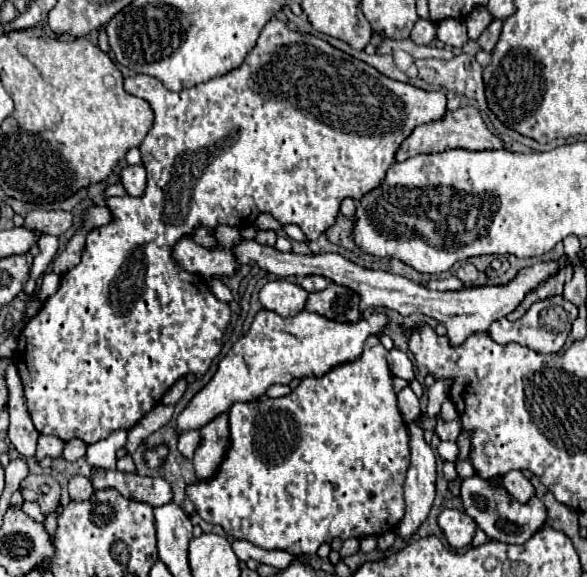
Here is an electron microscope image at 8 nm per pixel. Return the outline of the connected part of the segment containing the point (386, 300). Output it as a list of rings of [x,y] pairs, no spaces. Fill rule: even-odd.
[[[241,239],[239,245],[235,245],[235,249],[231,249],[231,253],[235,253],[235,261],[239,261],[241,265],[257,265],[269,273],[279,275],[279,277],[323,275],[337,285],[345,285],[345,287],[353,289],[361,299],[359,301],[361,311],[365,311],[367,307],[387,307],[387,309],[399,311],[401,315],[411,315],[415,311],[421,311],[421,313],[437,319],[439,323],[443,323],[447,327],[447,337],[449,337],[451,345],[463,343],[475,331],[487,331],[495,319],[509,315],[525,299],[525,295],[529,291],[537,289],[543,281],[547,281],[551,275],[559,273],[565,265],[569,265],[567,255],[561,255],[559,259],[537,261],[531,267],[523,267],[507,285],[481,285],[481,287],[473,287],[473,289],[441,293],[441,291],[425,289],[423,285],[417,285],[417,283],[413,283],[405,277],[393,275],[389,271],[363,269],[363,267],[355,265],[353,261],[341,257],[339,253],[321,253],[321,255],[281,253],[269,245],[259,245],[257,241],[249,241],[249,239]]]

